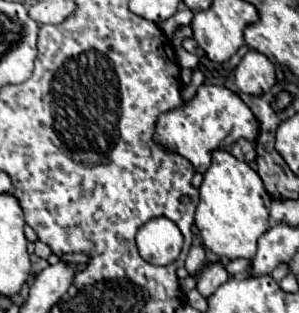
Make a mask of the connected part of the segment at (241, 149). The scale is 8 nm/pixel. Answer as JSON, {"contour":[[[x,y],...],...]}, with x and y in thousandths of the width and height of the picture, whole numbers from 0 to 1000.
{"contour":[[[796,444],[783,463],[776,463],[776,495],[803,514],[823,514],[823,521],[843,521],[856,508],[856,482],[849,482],[849,457],[843,450],[823,450],[823,444]]]}

